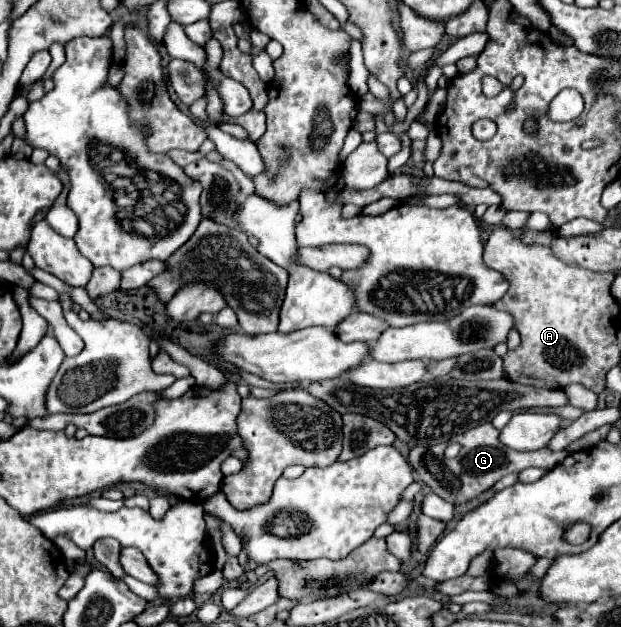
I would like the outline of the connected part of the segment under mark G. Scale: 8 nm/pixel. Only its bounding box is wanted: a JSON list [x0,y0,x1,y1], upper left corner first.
[408,422,568,504]

